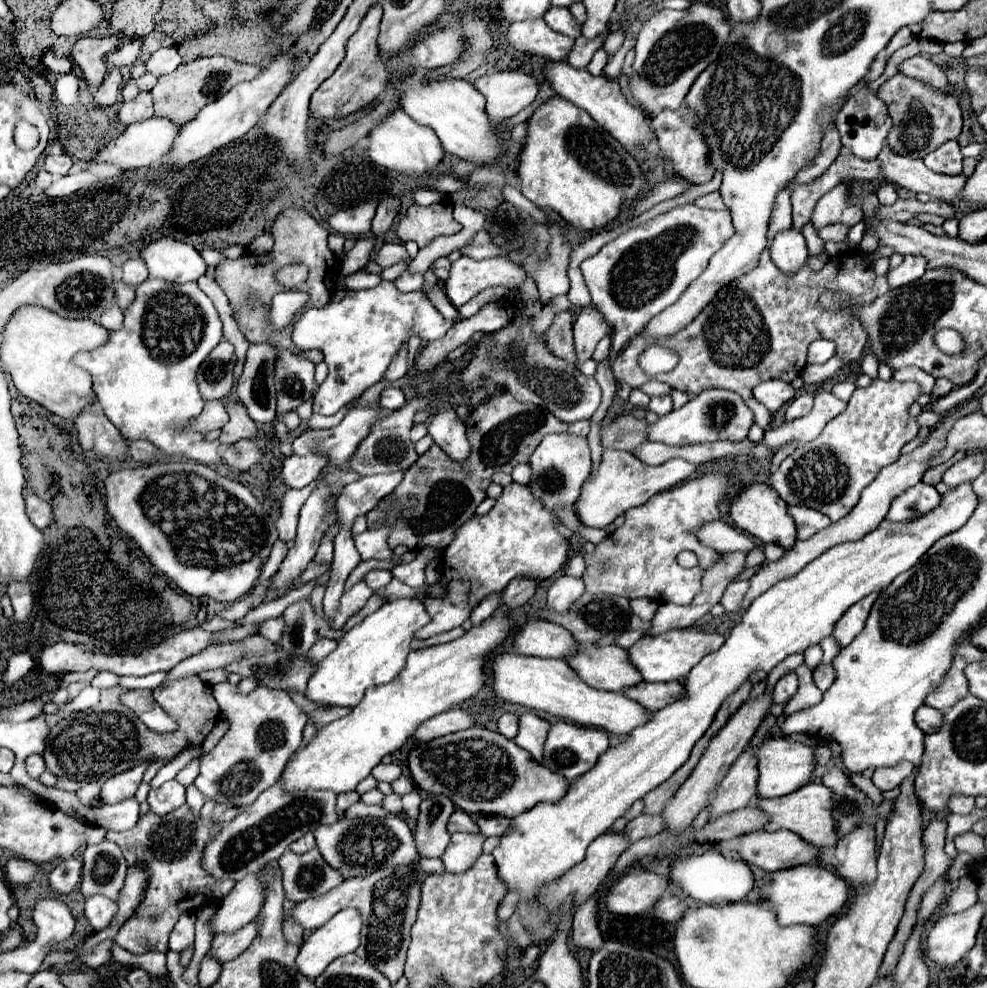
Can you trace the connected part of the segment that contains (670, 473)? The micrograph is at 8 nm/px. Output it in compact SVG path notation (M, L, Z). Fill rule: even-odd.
M604 450L602 462L598 466L596 478L588 480L582 486L582 496L578 502L578 518L584 526L592 528L606 528L614 522L616 516L624 514L626 510L644 504L650 496L670 490L676 484L684 482L696 472L696 464L690 464L682 458L672 458L660 466L648 466L640 458L636 458L632 452L620 452L620 450Z

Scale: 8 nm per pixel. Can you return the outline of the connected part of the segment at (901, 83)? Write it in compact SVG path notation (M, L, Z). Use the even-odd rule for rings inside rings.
M902 72L894 74L888 82L878 88L878 98L888 106L892 116L892 128L888 134L888 146L900 156L924 158L946 140L958 138L962 132L962 110L954 96L944 96L938 90L928 88L926 84L904 76Z

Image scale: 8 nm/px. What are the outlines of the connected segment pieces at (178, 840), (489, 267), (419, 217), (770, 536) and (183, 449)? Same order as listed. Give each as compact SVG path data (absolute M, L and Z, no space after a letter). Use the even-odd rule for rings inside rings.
M188 804L178 810L158 816L154 812L140 814L138 824L130 830L108 832L106 838L122 848L128 868L142 864L148 872L146 894L136 908L134 916L118 930L116 942L132 954L144 954L150 950L166 952L168 934L182 914L190 914L204 904L220 904L220 900L234 888L234 880L214 880L202 868L202 848L222 830L222 824L196 816Z
M460 256L450 268L450 278L446 280L446 294L458 308L490 286L518 288L524 278L526 274L522 266L516 266L506 258L472 260L468 256Z
M438 202L432 206L418 206L412 204L408 208L406 218L400 220L396 228L396 236L400 242L416 240L418 246L426 246L434 236L442 234L456 234L462 226L450 218L450 208L446 202Z
M750 484L744 490L740 490L730 502L728 516L734 522L734 526L752 534L764 544L774 542L788 550L796 542L796 526L794 526L792 516L788 514L788 506L780 500L780 496L776 496L774 488L770 488L768 484Z
M148 278L138 286L134 302L124 310L122 328L110 332L110 340L102 348L80 352L76 362L90 372L98 404L122 436L130 440L148 440L168 456L184 456L202 464L218 464L218 440L204 442L204 436L188 436L186 430L178 428L188 424L204 408L196 384L196 370L220 340L220 316L212 300L196 284L170 284L166 280Z

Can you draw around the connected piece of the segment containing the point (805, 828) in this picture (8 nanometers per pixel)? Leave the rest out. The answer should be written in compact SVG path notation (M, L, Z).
M810 782L806 786L802 786L800 790L786 794L782 798L760 798L756 800L758 810L762 810L768 816L768 824L764 826L764 830L768 832L776 832L776 830L790 830L794 834L798 834L802 840L806 840L808 844L816 846L816 848L830 848L836 844L836 832L834 832L834 820L832 820L832 802L830 802L830 790L824 784L818 782Z

